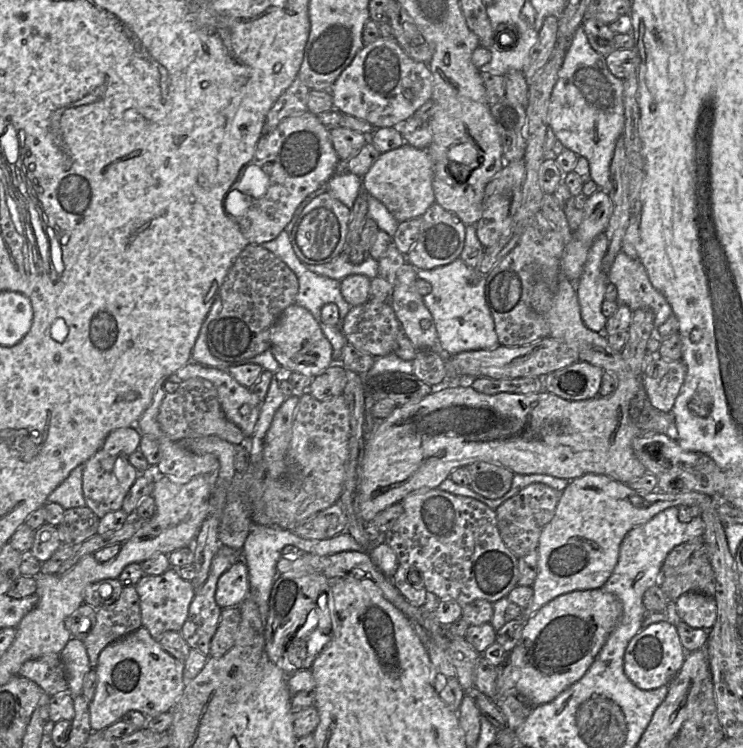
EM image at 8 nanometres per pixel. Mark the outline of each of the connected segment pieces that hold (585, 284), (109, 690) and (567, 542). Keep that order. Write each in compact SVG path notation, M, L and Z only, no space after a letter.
M601 233L592 243L583 273L575 283L581 318L585 326L597 333L604 333L607 318L602 312L605 290L609 283L603 269L603 259L608 250L606 233Z
M144 627L105 647L99 655L95 671L98 682L90 702L93 732L104 731L129 711L138 711L146 718L171 712L185 688L184 662L167 654Z
M587 474L571 480L561 492L554 517L540 535L533 598L521 617L529 619L562 594L602 588L618 562L621 543L630 530L673 506L700 507L707 497L701 492L637 491L604 475Z

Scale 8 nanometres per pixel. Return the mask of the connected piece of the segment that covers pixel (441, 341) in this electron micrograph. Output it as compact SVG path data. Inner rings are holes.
M460 257L450 264L429 270L416 270L417 277L428 282L432 291L423 303L433 317L438 335L438 350L445 356L500 346L494 321L485 300L486 275L474 271ZM477 279L476 282L473 280Z

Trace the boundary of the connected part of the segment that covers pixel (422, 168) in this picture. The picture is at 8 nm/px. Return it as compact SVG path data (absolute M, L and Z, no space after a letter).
M408 144L381 154L362 177L362 188L379 200L400 223L420 218L435 203L432 186L433 163L426 149Z

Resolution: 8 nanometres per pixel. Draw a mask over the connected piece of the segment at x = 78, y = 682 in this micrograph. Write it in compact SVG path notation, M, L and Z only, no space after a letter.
M71 638L60 658L67 677L68 692L73 697L82 694L85 677L92 669L83 641Z

